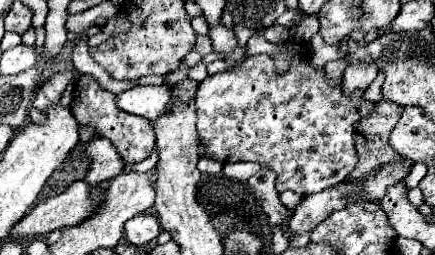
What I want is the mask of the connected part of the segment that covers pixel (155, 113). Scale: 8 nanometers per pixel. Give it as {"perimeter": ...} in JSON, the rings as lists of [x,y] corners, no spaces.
{"perimeter":[[[134,86],[128,92],[116,96],[118,106],[134,116],[156,122],[172,108],[170,86]]]}

